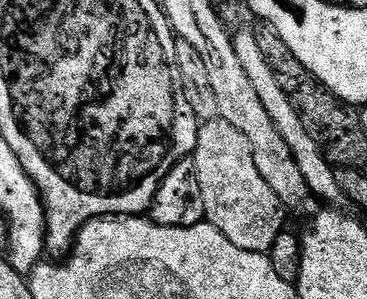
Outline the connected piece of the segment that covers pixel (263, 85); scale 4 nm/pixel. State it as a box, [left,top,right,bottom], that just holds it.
[232,27,349,211]

